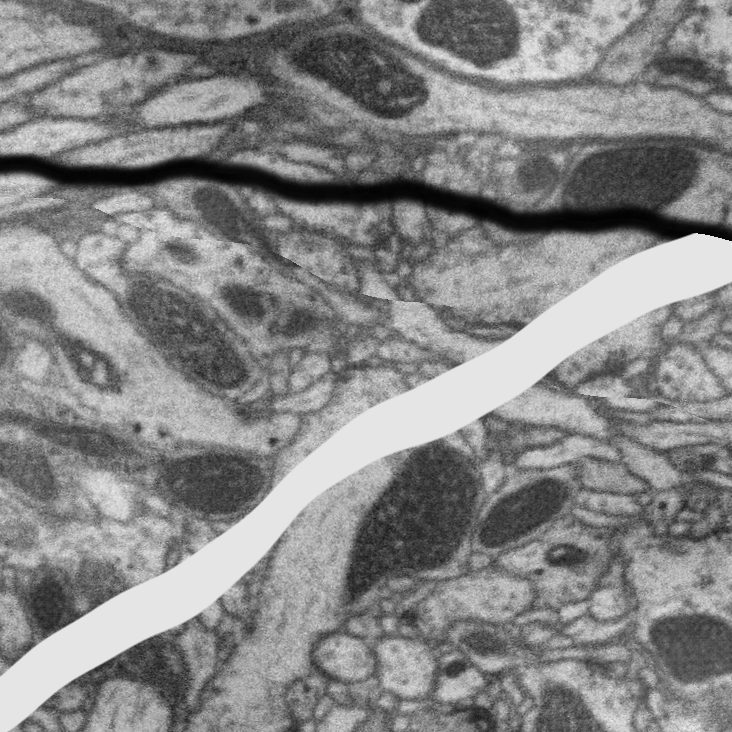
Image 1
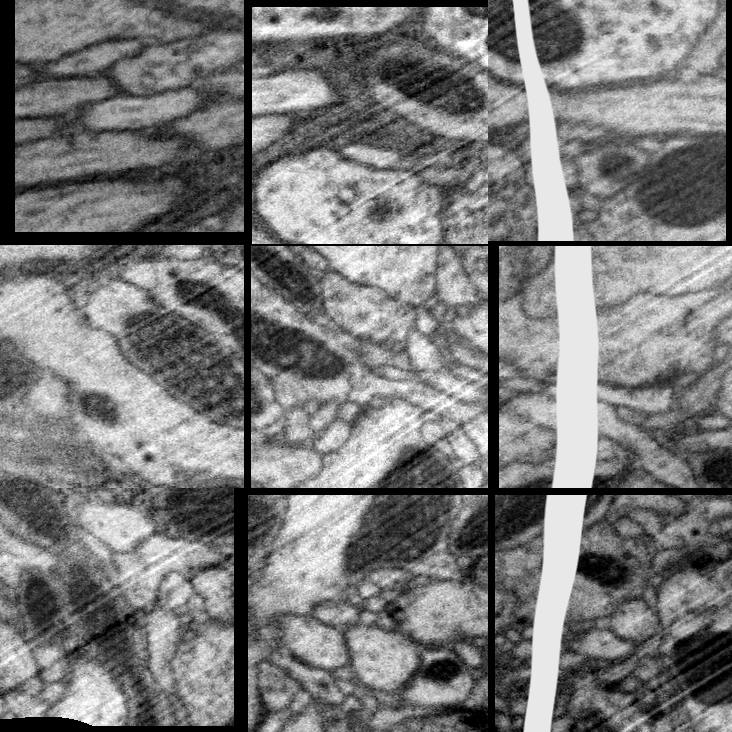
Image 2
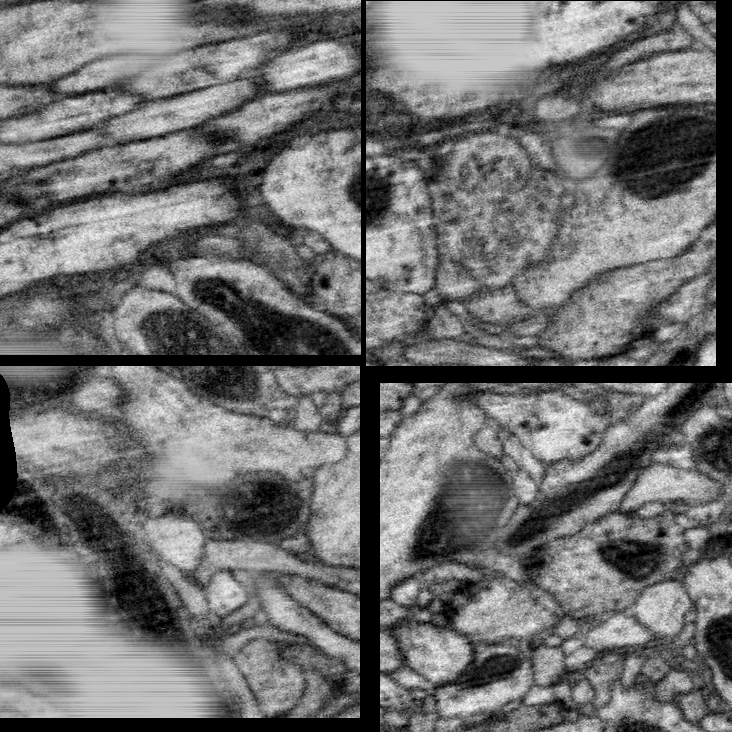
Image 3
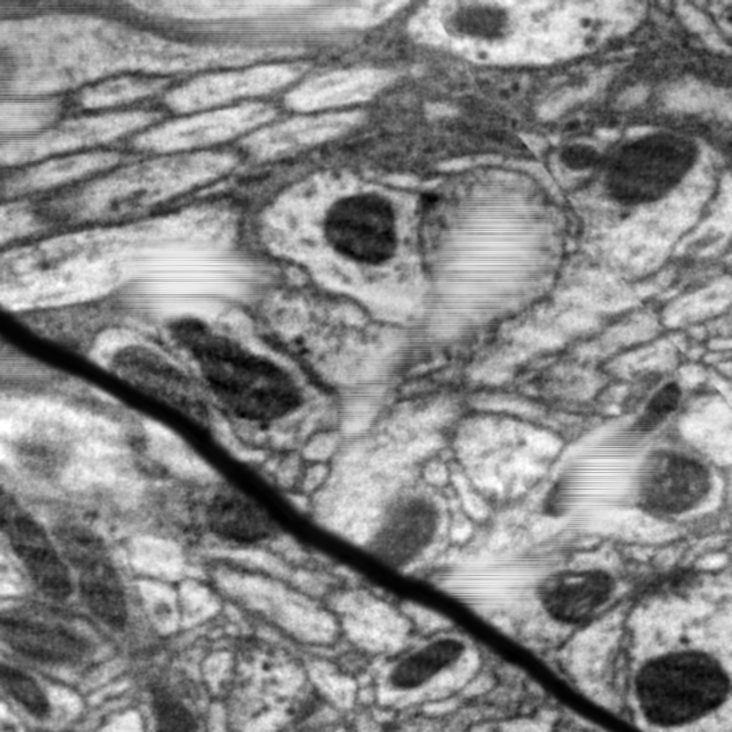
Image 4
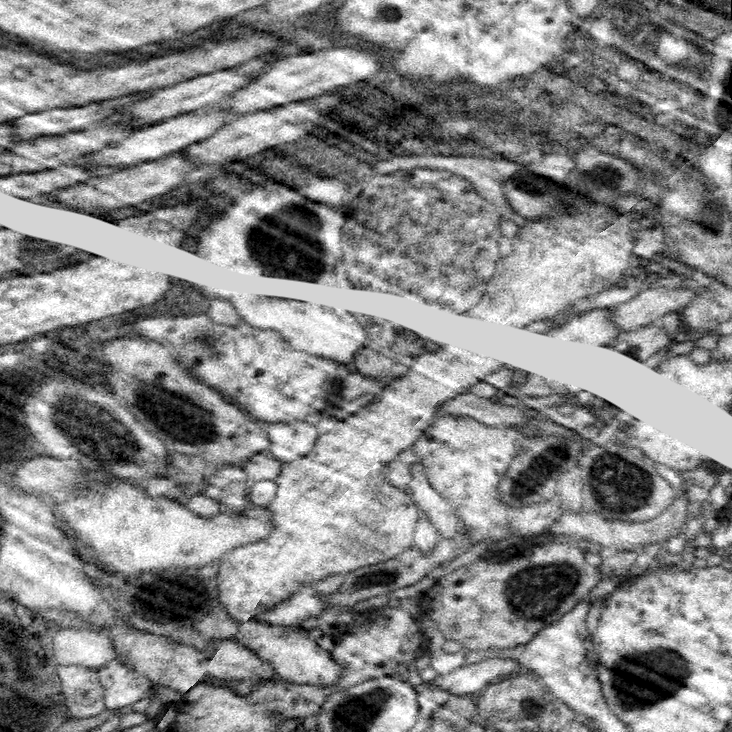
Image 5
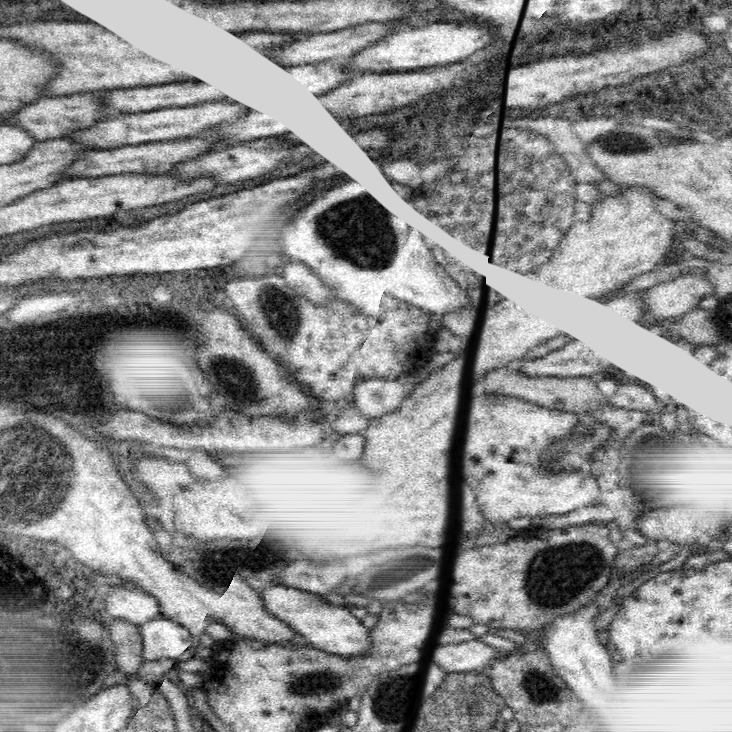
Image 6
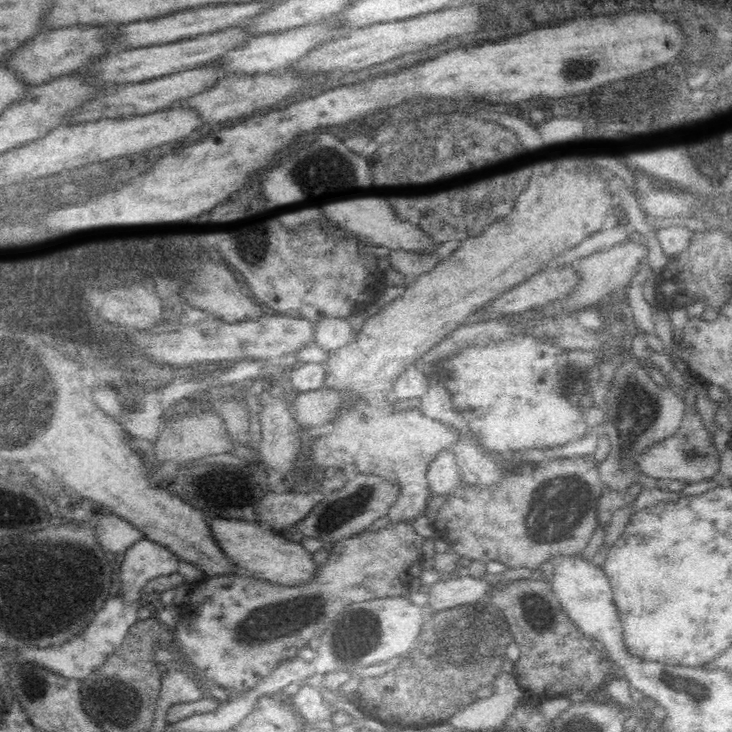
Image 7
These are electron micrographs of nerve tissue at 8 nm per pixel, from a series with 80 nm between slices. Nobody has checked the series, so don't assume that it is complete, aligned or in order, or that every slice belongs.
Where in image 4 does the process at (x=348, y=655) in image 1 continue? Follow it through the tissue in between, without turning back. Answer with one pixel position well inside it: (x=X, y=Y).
(x=309, y=620)

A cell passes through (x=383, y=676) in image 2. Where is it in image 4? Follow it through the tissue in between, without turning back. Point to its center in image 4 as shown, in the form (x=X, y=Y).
(x=373, y=626)

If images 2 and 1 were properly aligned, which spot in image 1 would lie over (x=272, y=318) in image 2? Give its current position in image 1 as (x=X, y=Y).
(x=247, y=277)

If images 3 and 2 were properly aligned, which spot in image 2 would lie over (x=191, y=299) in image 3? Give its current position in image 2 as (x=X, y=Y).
(x=178, y=301)

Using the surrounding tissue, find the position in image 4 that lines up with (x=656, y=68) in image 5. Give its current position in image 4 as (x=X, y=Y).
(x=726, y=40)

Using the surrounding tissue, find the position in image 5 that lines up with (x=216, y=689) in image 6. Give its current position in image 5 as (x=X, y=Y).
(x=177, y=731)

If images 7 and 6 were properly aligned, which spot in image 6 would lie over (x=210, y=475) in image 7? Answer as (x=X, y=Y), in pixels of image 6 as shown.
(x=233, y=559)

